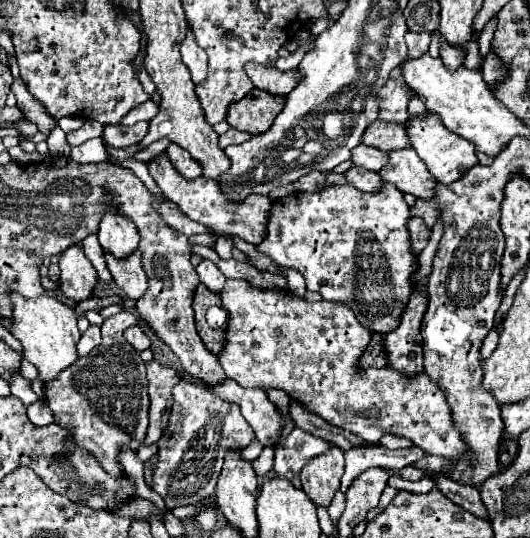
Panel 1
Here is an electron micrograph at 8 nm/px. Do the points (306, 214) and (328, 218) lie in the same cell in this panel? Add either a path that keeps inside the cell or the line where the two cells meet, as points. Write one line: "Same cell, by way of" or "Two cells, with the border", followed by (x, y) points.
Same cell, by way of (318, 216)

